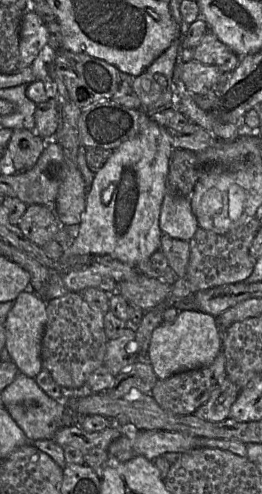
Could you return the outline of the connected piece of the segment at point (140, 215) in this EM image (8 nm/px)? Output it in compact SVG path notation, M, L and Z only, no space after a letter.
M153 117L136 136L112 150L106 163L95 173L86 195L78 236L62 258L111 255L136 267L158 251L162 235L159 218L172 151L167 128Z

